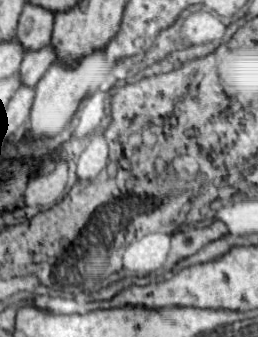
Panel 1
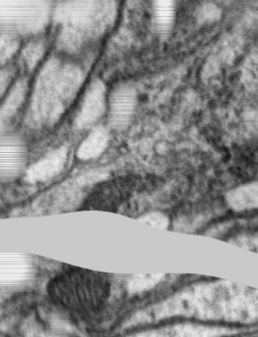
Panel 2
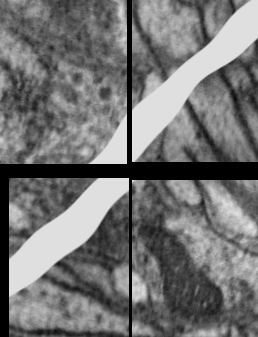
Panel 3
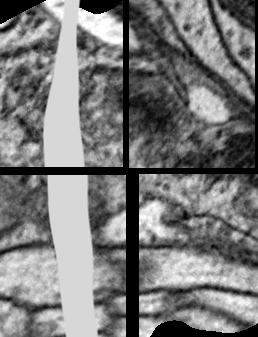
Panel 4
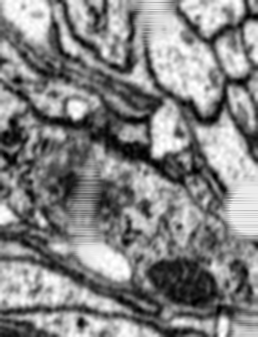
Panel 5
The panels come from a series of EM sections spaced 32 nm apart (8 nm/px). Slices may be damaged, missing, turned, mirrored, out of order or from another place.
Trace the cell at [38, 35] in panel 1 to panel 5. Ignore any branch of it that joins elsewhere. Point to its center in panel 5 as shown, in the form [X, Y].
[232, 60]

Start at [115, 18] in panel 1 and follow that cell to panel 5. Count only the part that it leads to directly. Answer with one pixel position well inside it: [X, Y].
[183, 67]

